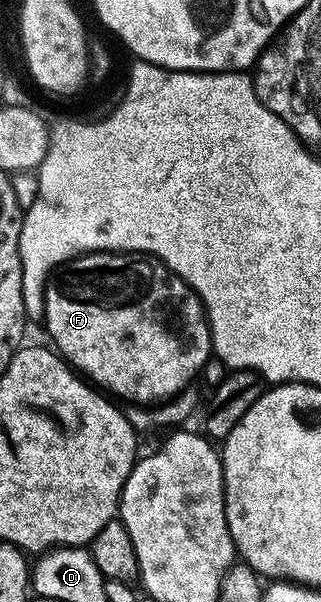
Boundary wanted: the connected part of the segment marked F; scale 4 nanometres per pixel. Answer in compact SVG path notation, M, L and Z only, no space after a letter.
M89 252L64 263L49 277L45 285L42 322L43 325L48 325L48 334L52 337L53 342L51 345L73 370L79 372L89 383L95 384L101 391L107 392L117 399L125 398L125 403L128 404L159 404L167 402L170 398L175 398L181 390L187 390L193 385L192 377L195 379L199 375L200 369L213 353L212 330L208 326L208 316L205 314L204 304L195 290L157 258L141 256L135 252Z

